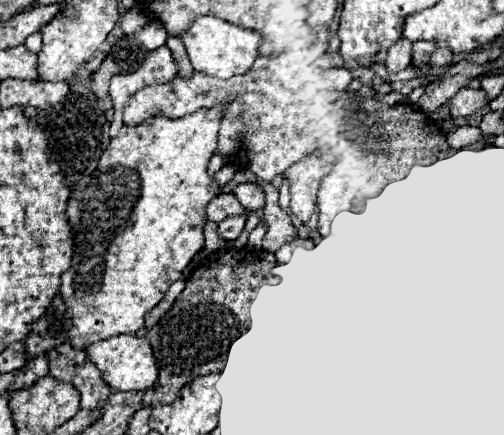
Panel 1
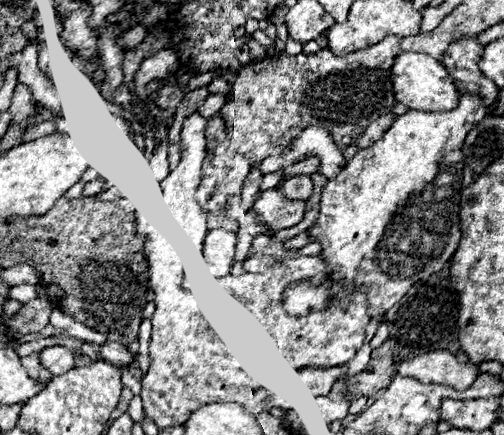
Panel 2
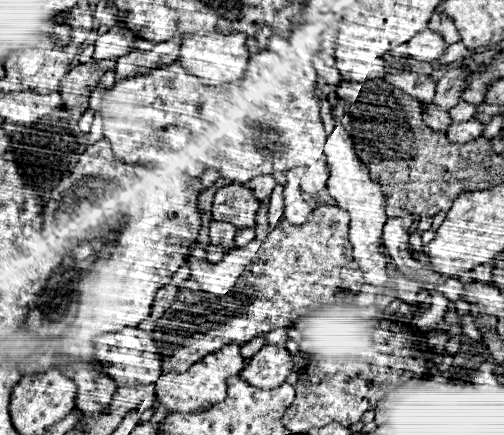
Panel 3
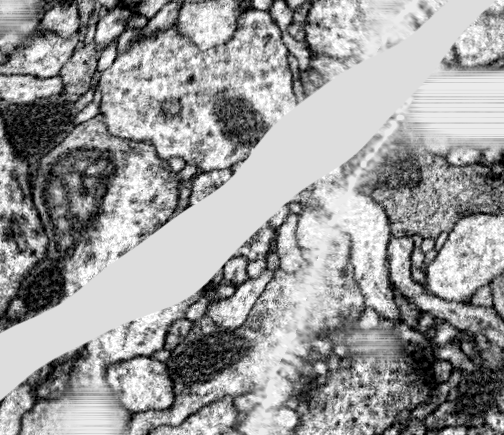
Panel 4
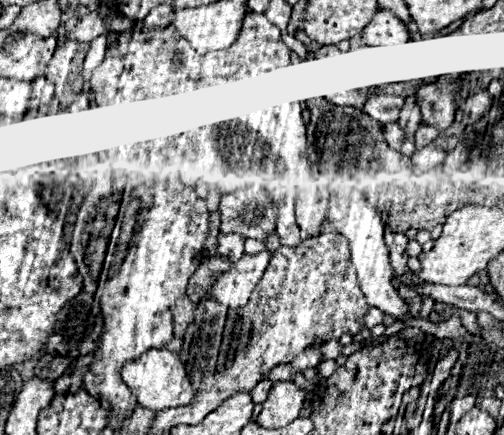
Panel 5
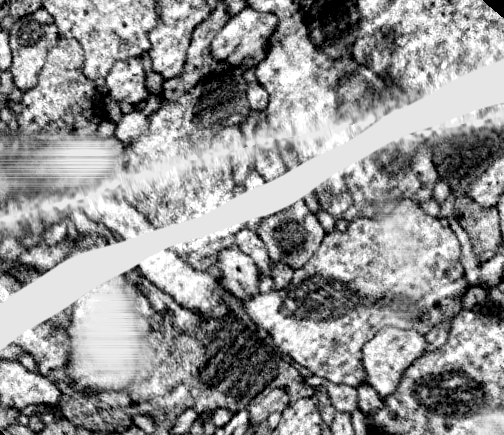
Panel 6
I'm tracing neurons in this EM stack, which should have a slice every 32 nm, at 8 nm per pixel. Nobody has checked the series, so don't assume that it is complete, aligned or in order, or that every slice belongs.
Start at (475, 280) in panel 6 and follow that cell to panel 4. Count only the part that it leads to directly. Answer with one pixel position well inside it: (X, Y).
(108, 57)

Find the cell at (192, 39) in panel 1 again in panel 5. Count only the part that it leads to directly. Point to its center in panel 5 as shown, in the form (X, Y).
(214, 28)

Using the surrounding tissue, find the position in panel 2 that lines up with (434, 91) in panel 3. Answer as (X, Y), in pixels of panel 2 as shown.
(51, 317)

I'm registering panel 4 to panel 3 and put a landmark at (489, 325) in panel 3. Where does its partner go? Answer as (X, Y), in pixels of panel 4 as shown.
(495, 354)

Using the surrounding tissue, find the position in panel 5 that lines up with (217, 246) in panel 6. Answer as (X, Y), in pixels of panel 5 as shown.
(317, 243)

